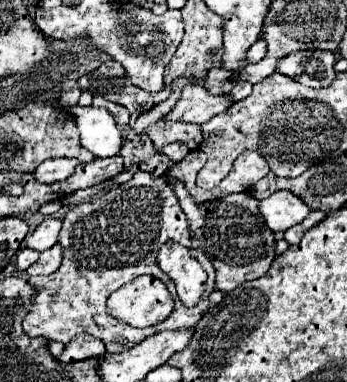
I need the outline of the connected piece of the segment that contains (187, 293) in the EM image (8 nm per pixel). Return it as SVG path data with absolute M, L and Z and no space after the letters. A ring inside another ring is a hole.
M164 244L158 252L158 266L176 284L184 306L194 306L206 288L206 272L182 244Z

